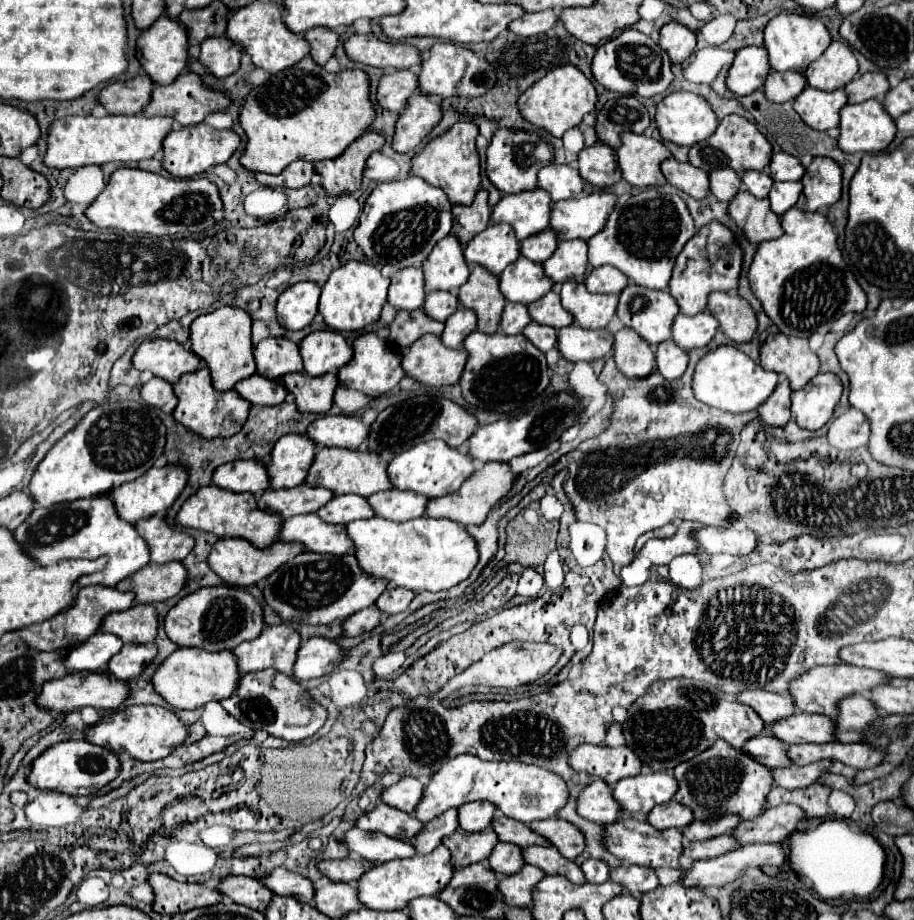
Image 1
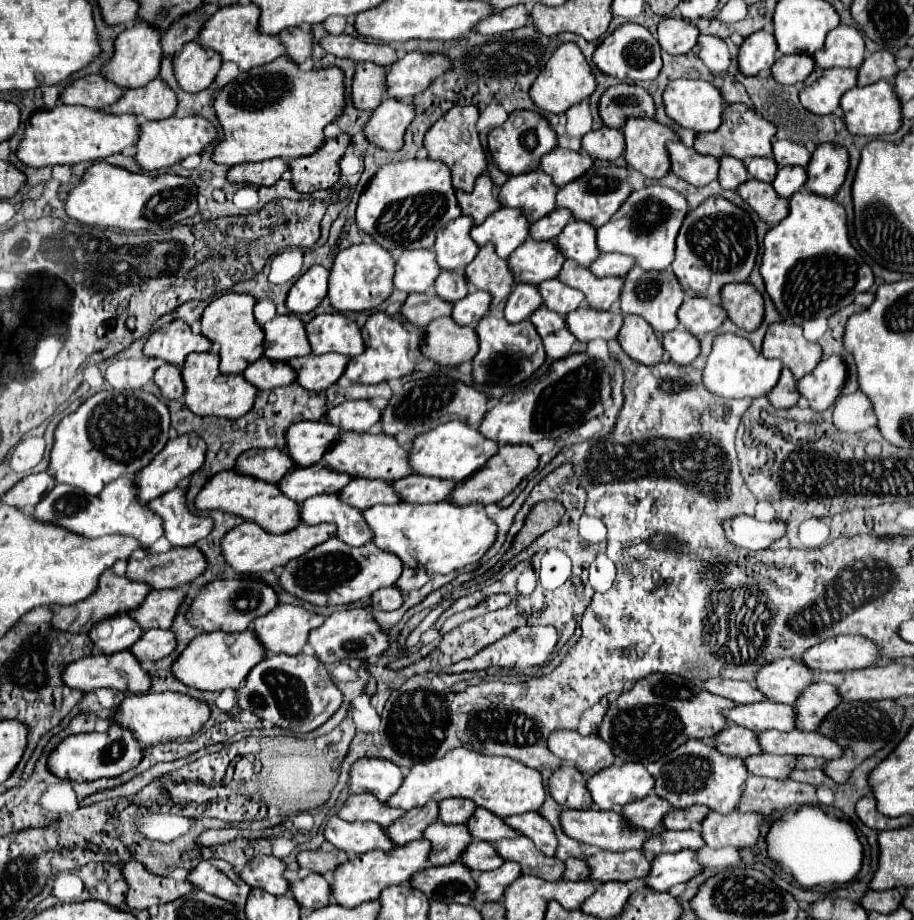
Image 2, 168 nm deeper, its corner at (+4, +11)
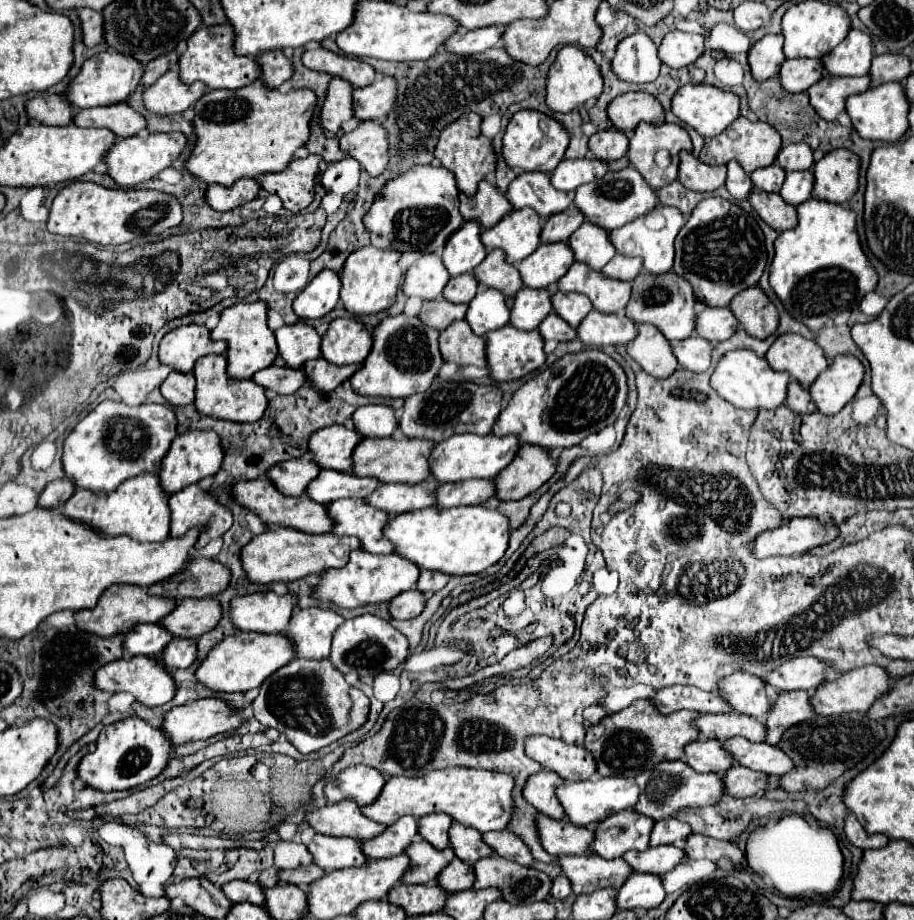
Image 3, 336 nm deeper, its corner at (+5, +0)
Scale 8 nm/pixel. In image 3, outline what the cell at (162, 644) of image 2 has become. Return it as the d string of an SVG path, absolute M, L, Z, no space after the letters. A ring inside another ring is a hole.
M173 638L171 644L167 644L167 648L153 658L157 658L167 670L187 668L197 658L197 644L191 638Z

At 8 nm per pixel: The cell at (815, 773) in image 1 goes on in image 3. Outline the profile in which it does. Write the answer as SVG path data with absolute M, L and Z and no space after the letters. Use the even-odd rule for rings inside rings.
M731 766L725 772L725 786L727 786L727 794L737 796L737 798L745 798L745 796L755 796L755 794L765 794L765 788L769 784L769 776L755 772L751 768L743 768L743 766Z

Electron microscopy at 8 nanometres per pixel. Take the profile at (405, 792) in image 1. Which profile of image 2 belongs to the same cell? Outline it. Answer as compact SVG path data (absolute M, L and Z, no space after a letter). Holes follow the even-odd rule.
M362 757L350 767L348 787L350 793L372 793L378 801L386 803L402 785L402 771L388 759Z

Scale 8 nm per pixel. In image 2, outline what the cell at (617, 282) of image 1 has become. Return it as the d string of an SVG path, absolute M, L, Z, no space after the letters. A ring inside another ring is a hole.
M600 253L600 257L590 265L590 271L596 273L598 277L608 277L608 275L618 275L624 277L628 269L632 269L634 257L622 255L622 253Z

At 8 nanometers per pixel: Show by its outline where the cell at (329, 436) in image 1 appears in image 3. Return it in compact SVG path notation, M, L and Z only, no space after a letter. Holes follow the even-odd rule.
M383 404L361 406L353 412L351 420L363 438L387 438L397 428L395 410Z

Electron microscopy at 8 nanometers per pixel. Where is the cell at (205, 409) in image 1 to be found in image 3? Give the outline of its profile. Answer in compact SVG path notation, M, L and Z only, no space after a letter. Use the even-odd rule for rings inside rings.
M203 356L195 362L195 408L203 416L219 418L219 420L231 420L231 422L255 422L263 416L267 408L265 390L259 384L253 384L253 380L233 380L225 372L227 360L225 356Z

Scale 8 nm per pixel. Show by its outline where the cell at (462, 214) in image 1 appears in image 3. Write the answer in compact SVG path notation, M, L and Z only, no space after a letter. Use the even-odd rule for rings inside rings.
M481 182L475 196L461 194L461 216L463 220L479 220L481 228L491 228L499 222L507 212L511 212L511 204L505 196L497 192L497 188L489 182Z

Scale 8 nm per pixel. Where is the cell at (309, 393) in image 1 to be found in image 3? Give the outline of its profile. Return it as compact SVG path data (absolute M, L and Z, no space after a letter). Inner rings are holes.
M323 358L309 360L307 364L303 364L307 380L311 382L313 388L319 388L319 392L323 392L323 394L333 392L333 388L337 388L347 378L351 378L351 374L355 374L357 368L361 368L361 364L335 366L335 364L329 364Z

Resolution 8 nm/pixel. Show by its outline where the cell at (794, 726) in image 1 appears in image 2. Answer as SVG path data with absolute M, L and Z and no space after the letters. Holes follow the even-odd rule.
M760 701L724 709L722 715L726 717L726 721L732 721L754 733L760 733L764 729L792 731L792 705L776 705L774 701Z

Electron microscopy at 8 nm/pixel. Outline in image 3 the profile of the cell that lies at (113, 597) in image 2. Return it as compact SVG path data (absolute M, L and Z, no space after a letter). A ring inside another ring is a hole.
M113 584L107 588L99 604L91 610L79 610L75 612L75 626L81 632L91 632L95 636L115 636L115 634L127 634L133 626L141 622L159 622L163 616L167 616L175 608L173 598L165 596L149 596L141 586L129 586L129 584Z

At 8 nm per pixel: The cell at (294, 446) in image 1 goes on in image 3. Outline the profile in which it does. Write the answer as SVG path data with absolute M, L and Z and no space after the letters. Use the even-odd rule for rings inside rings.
M327 426L311 434L309 452L313 454L313 462L323 469L350 472L351 452L359 440L361 436L353 428Z

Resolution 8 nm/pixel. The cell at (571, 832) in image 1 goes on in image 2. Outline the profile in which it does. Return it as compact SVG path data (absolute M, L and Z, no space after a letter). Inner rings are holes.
M536 811L532 813L522 813L522 815L516 815L516 817L504 817L504 823L514 829L514 831L520 831L524 837L528 837L536 849L548 857L554 855L556 851L556 835L552 833L552 827L550 823L538 815Z

